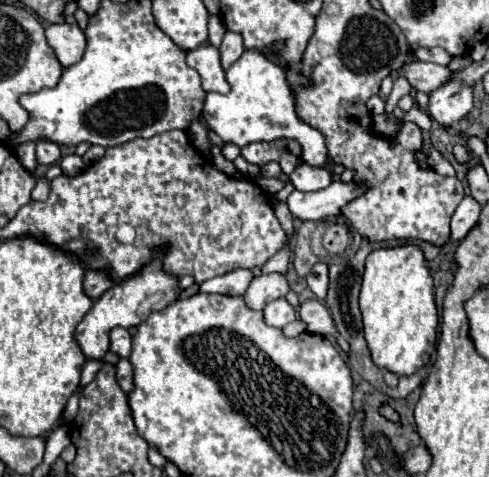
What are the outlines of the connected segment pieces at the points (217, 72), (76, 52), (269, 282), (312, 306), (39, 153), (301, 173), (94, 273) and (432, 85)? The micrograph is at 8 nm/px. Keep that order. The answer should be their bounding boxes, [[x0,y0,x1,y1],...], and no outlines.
[[186,44,230,94],[46,24,86,68],[244,272,290,310],[298,298,348,354],[36,140,60,164],[290,158,332,192],[84,270,112,300],[398,62,456,92]]

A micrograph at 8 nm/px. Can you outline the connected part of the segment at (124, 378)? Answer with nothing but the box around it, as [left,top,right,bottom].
[116,358,134,394]

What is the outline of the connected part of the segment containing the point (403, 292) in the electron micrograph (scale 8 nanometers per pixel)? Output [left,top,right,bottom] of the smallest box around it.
[360,244,438,376]

